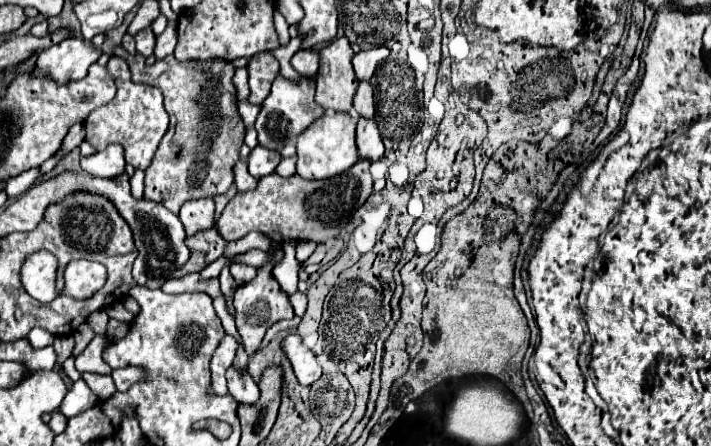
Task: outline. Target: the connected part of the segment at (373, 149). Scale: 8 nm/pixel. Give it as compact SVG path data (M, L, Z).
M360 118L358 128L356 128L356 144L360 158L370 158L370 160L380 160L384 154L384 144L380 138L380 130L374 120Z

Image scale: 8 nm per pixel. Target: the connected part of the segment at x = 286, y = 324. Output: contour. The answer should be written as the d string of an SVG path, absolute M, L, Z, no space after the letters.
M295 315L292 319L280 320L274 325L272 325L267 330L261 345L259 346L256 352L259 352L260 350L262 350L274 338L274 336L278 332L296 327L300 323L300 320L301 318Z

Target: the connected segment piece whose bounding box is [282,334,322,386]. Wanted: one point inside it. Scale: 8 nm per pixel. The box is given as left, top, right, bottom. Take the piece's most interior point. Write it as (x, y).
(303, 360)

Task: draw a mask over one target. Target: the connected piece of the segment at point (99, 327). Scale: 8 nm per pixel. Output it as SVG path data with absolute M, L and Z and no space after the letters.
M97 310L94 314L90 314L90 326L96 334L106 334L106 325L108 324L109 317L105 310Z

